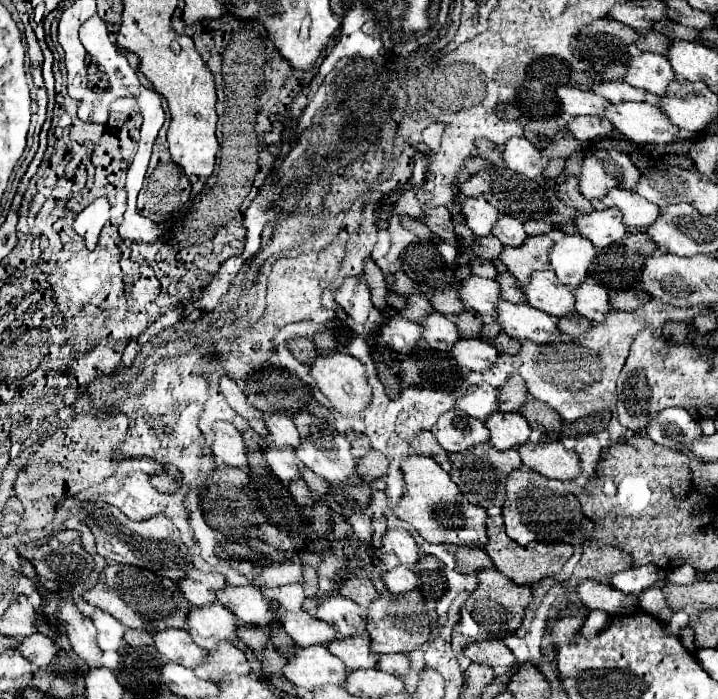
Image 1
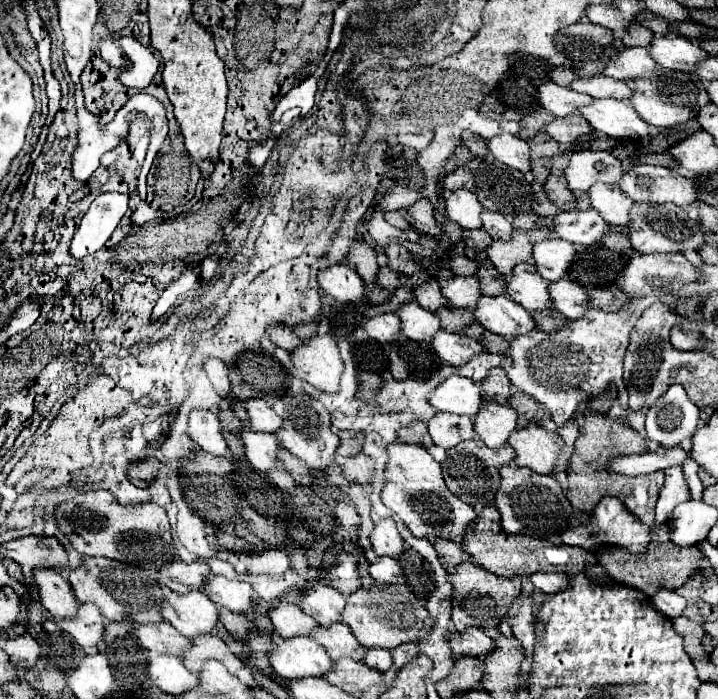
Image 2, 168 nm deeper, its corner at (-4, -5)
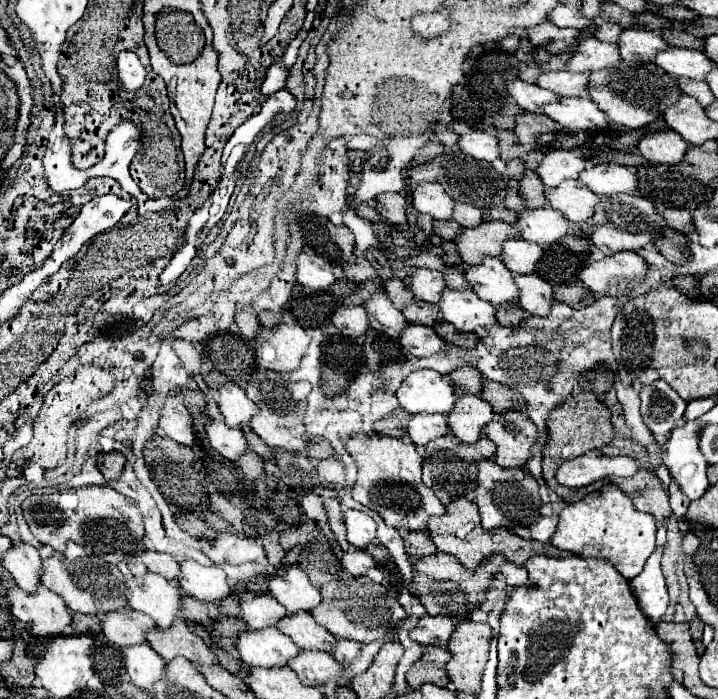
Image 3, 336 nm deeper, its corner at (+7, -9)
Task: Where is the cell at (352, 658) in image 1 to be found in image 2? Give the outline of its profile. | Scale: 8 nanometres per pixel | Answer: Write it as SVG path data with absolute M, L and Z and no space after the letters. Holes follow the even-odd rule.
M332 623L330 627L316 627L310 637L320 643L328 655L340 657L340 655L348 655L352 659L360 659L360 655L364 653L364 647L358 645L358 641L354 639L354 635L348 631L346 623Z

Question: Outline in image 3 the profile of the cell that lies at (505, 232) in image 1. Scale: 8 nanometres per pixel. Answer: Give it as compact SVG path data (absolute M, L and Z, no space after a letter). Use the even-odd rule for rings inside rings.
M457 203L455 211L453 211L453 219L461 225L461 227L477 227L483 223L483 213L473 207L473 205L465 205L465 203Z

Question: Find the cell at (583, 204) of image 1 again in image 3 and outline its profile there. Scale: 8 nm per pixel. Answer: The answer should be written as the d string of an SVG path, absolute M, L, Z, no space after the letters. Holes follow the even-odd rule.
M527 169L523 179L519 181L519 195L523 199L523 203L529 207L529 209L537 209L537 207L545 207L545 185L541 183L541 177Z

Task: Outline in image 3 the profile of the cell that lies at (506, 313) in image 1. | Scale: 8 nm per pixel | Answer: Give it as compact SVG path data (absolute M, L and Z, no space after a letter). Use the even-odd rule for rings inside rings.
M473 289L463 291L445 291L439 301L441 315L447 323L459 331L475 331L477 327L495 325L495 307L477 297Z

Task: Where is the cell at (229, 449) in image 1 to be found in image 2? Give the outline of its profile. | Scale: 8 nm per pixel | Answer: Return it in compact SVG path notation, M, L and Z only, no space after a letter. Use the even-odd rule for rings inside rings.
M194 409L188 417L188 435L190 439L212 455L226 455L228 445L222 437L218 417L210 411Z

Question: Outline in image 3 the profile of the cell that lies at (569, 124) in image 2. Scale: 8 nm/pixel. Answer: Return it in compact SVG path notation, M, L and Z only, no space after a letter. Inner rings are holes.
M523 113L517 117L517 139L523 145L535 145L537 137L543 133L551 133L557 129L557 123L553 123L553 119L549 119L547 115L541 113Z

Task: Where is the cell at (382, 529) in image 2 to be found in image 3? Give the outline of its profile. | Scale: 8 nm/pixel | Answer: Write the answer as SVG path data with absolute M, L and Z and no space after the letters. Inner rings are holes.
M347 509L343 513L343 521L345 521L345 527L347 527L347 539L353 547L363 551L367 545L375 543L377 525L367 513Z

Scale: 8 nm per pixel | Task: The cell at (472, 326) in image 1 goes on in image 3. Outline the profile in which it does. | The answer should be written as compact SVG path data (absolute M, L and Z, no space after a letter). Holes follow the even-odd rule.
M411 303L409 307L403 309L403 315L409 323L417 323L417 325L425 325L425 327L433 327L435 321L441 319L439 307L431 305L431 303Z

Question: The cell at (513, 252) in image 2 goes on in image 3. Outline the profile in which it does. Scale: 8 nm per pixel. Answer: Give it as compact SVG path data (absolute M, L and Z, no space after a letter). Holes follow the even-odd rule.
M485 221L479 227L463 229L461 235L457 235L455 243L459 247L459 255L467 265L481 263L483 255L501 255L501 245L511 239L519 237L519 231L515 225L507 225L501 221Z

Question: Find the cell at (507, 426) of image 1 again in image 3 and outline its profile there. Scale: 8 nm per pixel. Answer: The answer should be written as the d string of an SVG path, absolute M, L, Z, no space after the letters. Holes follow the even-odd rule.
M463 395L457 399L455 409L447 413L447 423L455 437L463 443L477 443L483 435L483 427L493 419L493 407L481 397Z

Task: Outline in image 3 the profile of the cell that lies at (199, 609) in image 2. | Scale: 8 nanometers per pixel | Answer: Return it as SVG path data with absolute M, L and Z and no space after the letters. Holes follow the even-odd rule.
M147 573L141 579L127 579L125 585L129 589L129 605L153 617L161 629L169 629L173 619L183 615L181 587L173 587L165 577Z

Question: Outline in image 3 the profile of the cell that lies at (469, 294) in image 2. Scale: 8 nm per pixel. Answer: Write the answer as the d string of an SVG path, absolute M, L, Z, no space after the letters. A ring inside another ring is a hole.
M417 269L411 275L411 291L415 293L417 299L429 301L429 303L439 303L441 295L447 291L445 275L441 271L431 271L431 269Z

